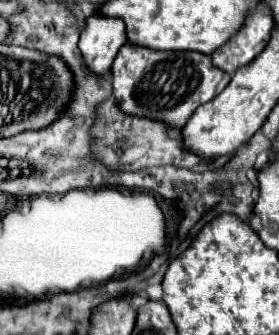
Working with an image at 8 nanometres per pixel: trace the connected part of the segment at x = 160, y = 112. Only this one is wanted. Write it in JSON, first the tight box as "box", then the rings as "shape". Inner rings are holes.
{"box":[112,44,230,126],"shape":[[[124,44],[112,64],[114,98],[122,112],[132,116],[150,116],[184,126],[192,112],[220,94],[230,76],[212,68],[210,56],[200,52],[156,52],[136,44]]]}

